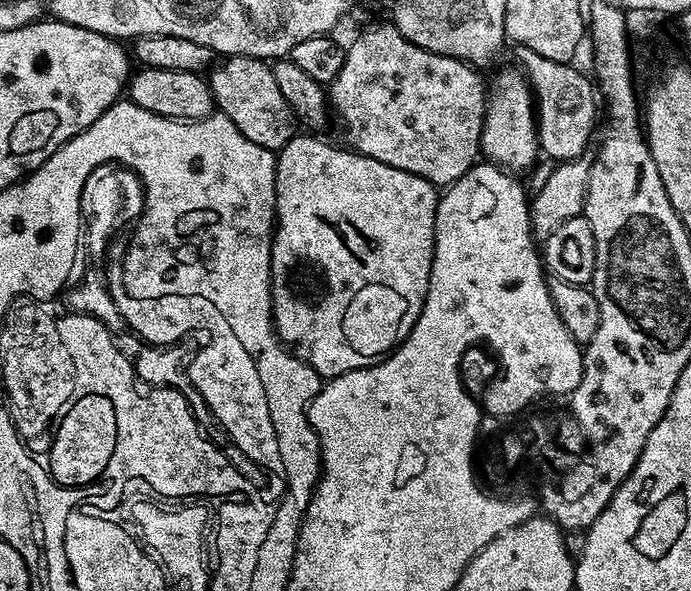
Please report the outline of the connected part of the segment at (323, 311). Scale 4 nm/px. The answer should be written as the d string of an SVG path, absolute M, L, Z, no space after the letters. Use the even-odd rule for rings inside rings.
M297 134L293 136L291 142L280 149L276 158L276 219L274 221L274 231L272 233L272 318L276 335L280 337L280 343L300 360L305 360L309 366L319 374L321 378L331 378L341 376L350 370L359 368L369 368L371 364L378 364L385 356L393 350L399 348L400 343L408 337L410 330L415 326L416 320L420 316L420 311L424 305L424 299L428 293L428 283L432 273L432 255L436 249L436 205L438 203L438 188L426 178L418 178L406 170L398 170L394 166L386 166L386 162L378 162L374 158L366 158L360 152L354 152L347 147L335 148L332 144L327 144L324 140L319 140L316 134Z

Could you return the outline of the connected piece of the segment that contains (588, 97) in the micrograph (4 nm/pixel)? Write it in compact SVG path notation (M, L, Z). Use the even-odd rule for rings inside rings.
M517 47L516 60L521 64L534 97L536 109L536 136L540 140L540 152L548 155L552 162L579 160L585 155L592 131L597 131L598 93L593 81L583 76L571 63L554 62L534 54L534 50Z

